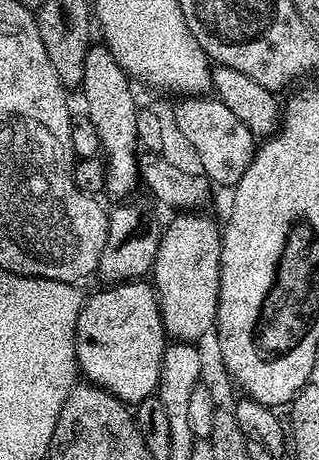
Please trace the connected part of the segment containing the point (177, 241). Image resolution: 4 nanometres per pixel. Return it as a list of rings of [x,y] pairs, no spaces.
[[[179,213],[171,224],[162,228],[159,237],[159,248],[157,249],[157,257],[153,268],[153,286],[155,294],[159,296],[159,312],[163,318],[163,330],[168,336],[175,341],[199,341],[199,338],[206,333],[207,330],[214,328],[217,323],[219,313],[219,270],[221,269],[221,245],[223,244],[223,236],[221,234],[220,224],[215,224],[207,215],[187,215],[191,213]]]

